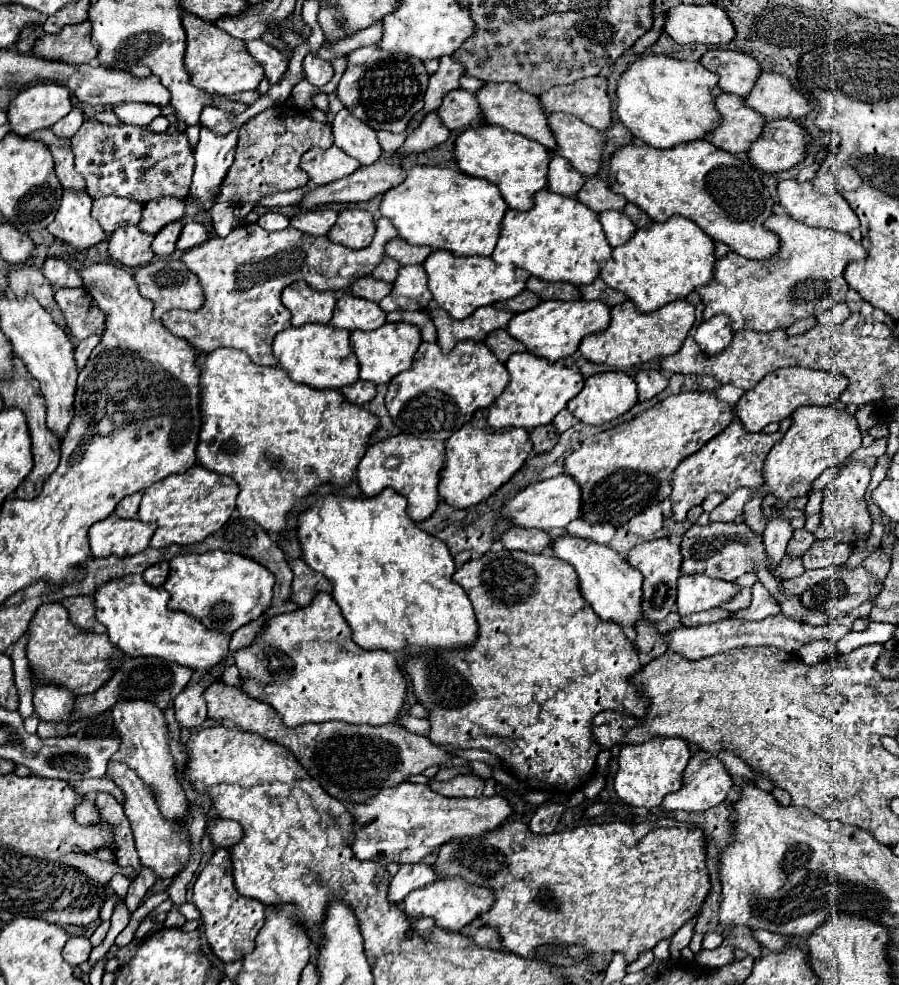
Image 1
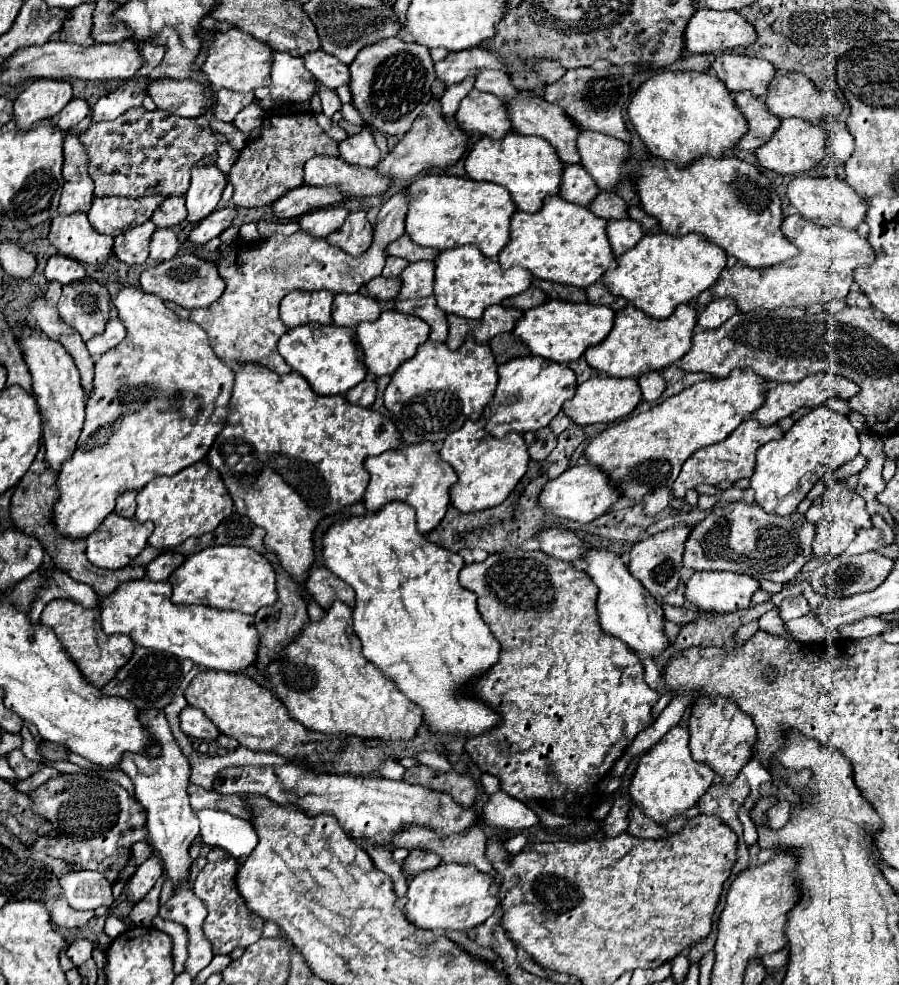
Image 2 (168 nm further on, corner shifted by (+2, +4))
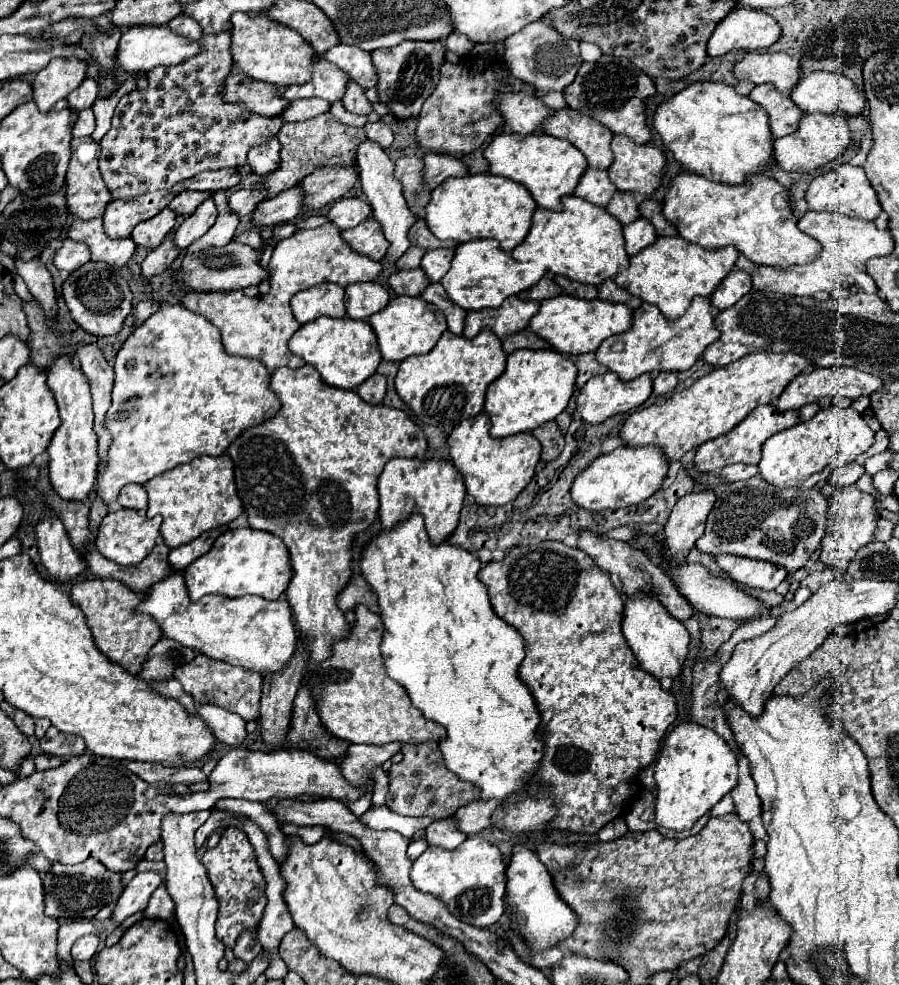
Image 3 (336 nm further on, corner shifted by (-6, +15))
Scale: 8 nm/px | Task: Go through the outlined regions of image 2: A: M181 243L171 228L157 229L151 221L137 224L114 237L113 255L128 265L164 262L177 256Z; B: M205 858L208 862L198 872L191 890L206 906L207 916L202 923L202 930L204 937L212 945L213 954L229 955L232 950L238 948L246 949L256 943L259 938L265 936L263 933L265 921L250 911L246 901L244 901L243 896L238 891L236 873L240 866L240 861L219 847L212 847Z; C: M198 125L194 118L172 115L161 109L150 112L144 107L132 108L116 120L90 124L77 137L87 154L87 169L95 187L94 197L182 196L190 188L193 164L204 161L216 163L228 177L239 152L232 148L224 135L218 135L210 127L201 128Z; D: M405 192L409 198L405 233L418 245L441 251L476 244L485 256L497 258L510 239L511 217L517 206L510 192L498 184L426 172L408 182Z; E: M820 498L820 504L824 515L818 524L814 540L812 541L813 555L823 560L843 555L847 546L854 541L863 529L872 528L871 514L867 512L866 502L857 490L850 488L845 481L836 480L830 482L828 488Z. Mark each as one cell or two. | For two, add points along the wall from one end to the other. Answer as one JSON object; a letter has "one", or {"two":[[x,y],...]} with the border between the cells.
{"A":{"two":[[156,228],[148,242],[149,260]]},"B":"one","C":{"two":[[227,142],[219,139],[215,142],[215,161]]},"D":"one","E":"one"}

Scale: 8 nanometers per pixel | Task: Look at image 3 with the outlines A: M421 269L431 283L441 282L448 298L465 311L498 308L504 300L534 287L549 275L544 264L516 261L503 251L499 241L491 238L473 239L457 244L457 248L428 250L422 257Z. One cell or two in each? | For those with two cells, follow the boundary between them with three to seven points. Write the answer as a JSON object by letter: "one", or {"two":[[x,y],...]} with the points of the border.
{"A":{"two":[[456,248],[449,268],[444,273],[441,281]]}}

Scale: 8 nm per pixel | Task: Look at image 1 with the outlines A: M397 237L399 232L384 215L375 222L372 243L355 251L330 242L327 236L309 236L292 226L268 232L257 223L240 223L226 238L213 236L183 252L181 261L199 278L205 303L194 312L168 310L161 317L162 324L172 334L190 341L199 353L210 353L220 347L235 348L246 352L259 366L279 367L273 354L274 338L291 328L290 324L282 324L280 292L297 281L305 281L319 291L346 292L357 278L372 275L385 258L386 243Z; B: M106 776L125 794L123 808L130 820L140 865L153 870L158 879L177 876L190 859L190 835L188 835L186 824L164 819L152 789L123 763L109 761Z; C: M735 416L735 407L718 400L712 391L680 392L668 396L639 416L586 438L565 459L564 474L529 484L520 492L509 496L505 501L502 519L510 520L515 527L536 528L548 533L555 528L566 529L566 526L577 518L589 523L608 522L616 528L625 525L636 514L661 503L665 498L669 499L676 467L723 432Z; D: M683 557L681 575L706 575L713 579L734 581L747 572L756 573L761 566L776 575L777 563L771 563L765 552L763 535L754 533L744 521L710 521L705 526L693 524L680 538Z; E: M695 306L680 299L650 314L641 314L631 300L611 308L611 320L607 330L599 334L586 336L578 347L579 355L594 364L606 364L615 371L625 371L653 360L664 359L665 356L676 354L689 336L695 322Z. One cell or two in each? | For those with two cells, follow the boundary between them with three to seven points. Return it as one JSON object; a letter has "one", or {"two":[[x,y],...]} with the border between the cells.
{"A":"one","B":"one","C":{"two":[[564,473],[569,474],[580,486],[582,501],[581,517]]},"D":"one","E":"one"}

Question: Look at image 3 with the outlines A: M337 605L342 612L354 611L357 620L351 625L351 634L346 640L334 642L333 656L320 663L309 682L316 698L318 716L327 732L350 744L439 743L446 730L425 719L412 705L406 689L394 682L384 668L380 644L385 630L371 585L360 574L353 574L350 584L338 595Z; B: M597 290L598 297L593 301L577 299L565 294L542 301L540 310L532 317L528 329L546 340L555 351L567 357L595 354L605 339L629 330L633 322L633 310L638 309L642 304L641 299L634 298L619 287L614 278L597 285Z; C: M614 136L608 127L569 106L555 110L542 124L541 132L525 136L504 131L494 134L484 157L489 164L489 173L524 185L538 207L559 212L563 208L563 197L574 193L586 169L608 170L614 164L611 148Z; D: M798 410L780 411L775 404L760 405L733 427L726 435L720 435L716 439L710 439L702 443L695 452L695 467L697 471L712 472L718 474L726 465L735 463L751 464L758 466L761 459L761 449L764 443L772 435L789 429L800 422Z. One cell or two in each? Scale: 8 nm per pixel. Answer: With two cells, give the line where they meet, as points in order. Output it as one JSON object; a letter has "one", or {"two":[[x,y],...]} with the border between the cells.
{"A":{"two":[[353,610],[359,604],[363,604],[378,614]]},"B":{"two":[[597,299],[621,302],[632,310]]},"C":{"two":[[541,132],[564,138],[573,144],[585,157],[589,166]]},"D":"one"}

